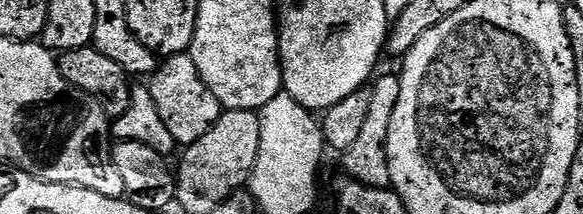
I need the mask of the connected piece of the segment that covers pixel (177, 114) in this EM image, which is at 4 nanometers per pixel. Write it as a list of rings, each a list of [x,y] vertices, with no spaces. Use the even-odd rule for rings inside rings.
[[[188,53],[169,56],[153,75],[149,76],[148,86],[156,109],[160,109],[160,118],[172,132],[175,144],[189,145],[204,137],[224,112],[218,98],[211,93],[208,85],[200,77],[192,57]]]

